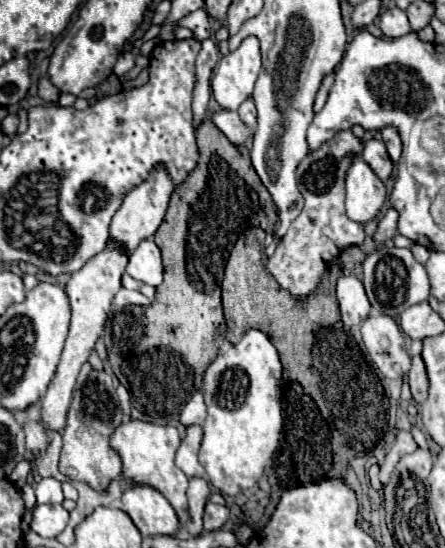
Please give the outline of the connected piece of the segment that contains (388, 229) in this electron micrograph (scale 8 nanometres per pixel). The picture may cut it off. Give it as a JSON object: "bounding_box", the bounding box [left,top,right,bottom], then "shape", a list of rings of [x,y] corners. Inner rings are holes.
{"bounding_box":[375,208,399,242],"shape":[[[389,208],[385,216],[379,220],[379,228],[375,232],[375,242],[385,242],[397,234],[397,220],[399,212],[395,208]]]}

